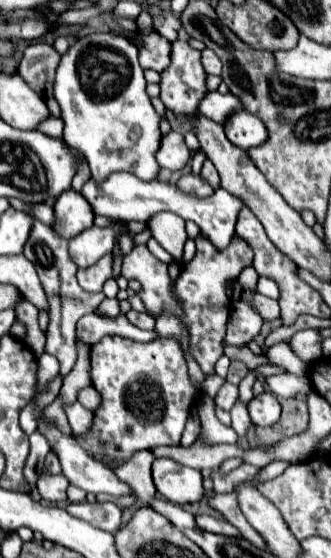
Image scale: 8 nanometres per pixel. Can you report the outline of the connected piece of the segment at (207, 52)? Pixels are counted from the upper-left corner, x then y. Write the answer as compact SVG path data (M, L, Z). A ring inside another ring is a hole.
M210 48L202 50L202 66L204 66L206 74L220 74L220 70L222 70L222 62Z

